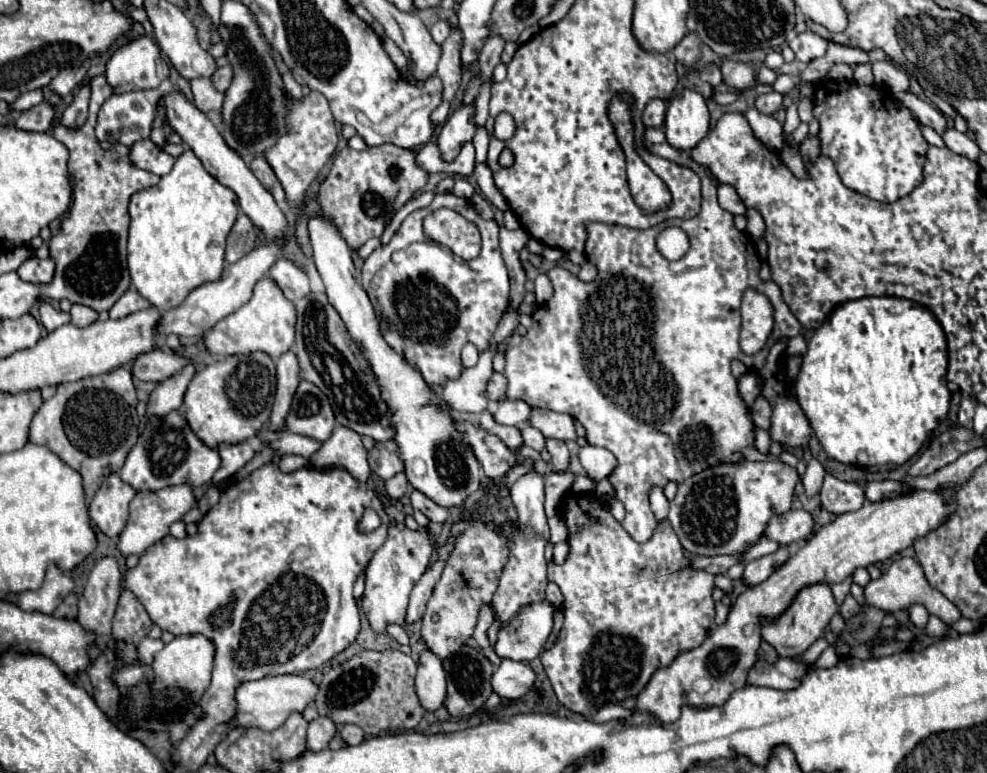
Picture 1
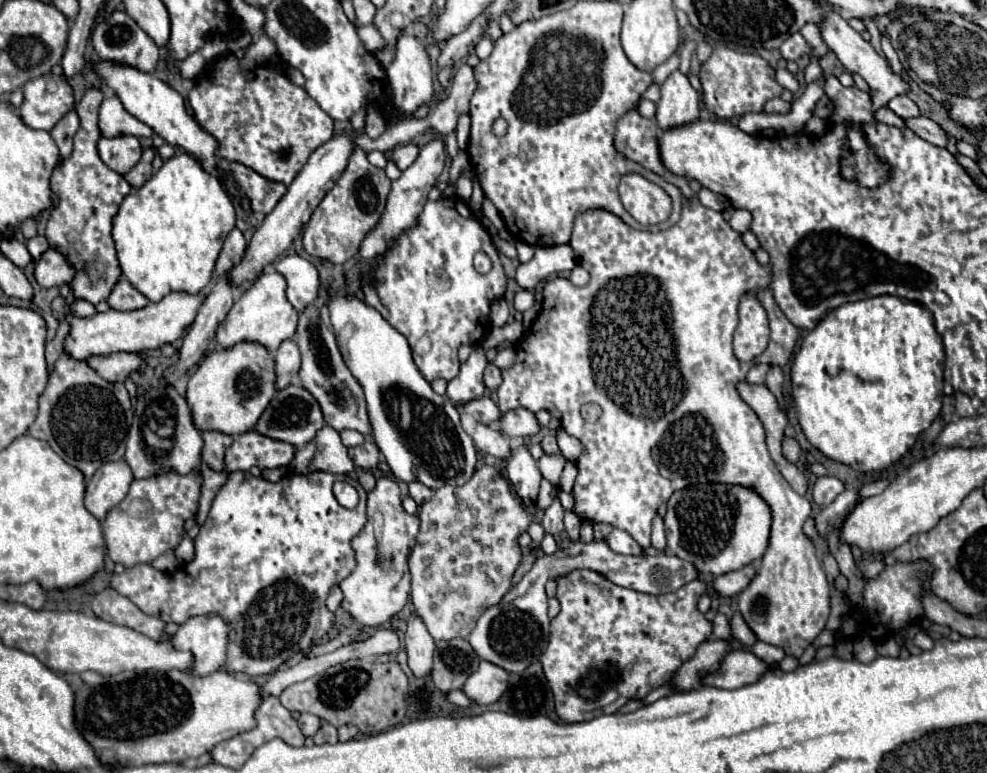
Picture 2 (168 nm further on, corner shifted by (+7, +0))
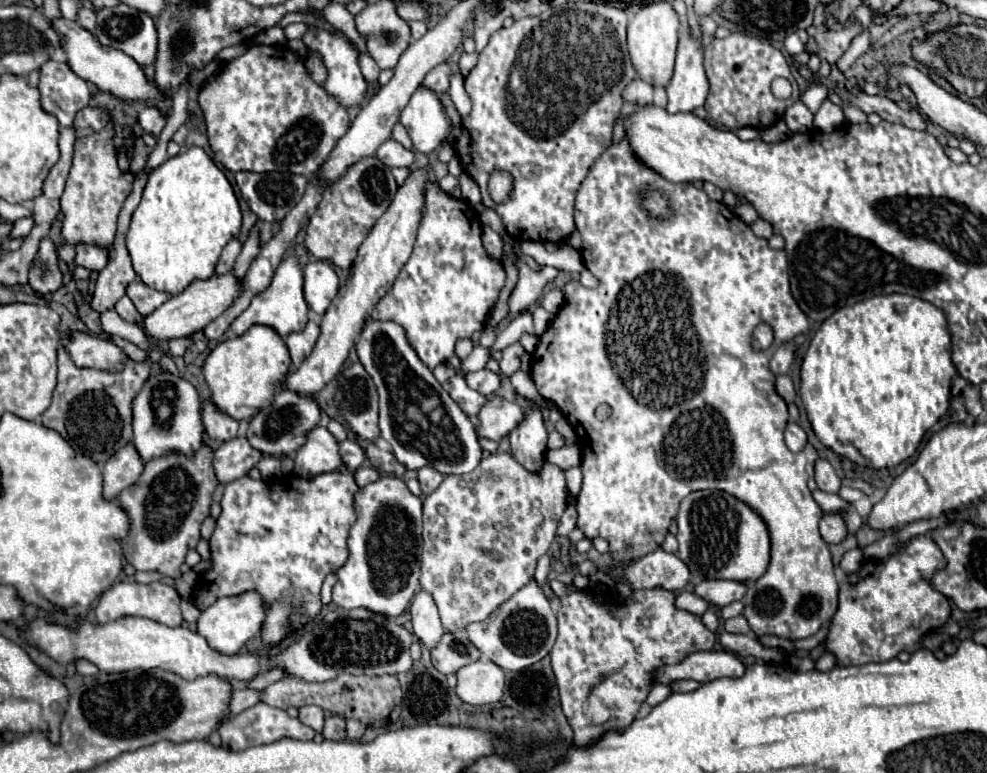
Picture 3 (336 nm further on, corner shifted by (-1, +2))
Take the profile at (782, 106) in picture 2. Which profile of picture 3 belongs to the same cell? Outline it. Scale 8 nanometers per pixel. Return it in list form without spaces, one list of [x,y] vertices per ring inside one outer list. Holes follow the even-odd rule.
[[[796,101],[784,111],[784,121],[792,133],[806,133],[808,129],[812,129],[812,119],[814,115],[802,101]]]

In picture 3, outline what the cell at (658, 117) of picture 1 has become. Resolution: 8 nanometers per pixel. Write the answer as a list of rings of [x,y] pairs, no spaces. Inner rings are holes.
[[[636,77],[626,85],[626,89],[622,93],[622,99],[628,101],[628,103],[636,103],[636,105],[650,105],[652,103],[652,93],[654,93],[652,85],[648,85],[648,83],[644,83],[642,79]]]

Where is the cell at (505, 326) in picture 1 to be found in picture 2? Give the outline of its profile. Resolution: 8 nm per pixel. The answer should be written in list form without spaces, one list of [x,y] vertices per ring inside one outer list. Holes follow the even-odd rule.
[[[476,345],[468,361],[460,365],[460,373],[452,381],[448,381],[446,395],[456,407],[470,403],[472,399],[480,399],[484,395],[486,387],[482,381],[482,373],[486,365],[488,365],[486,349],[482,345]]]

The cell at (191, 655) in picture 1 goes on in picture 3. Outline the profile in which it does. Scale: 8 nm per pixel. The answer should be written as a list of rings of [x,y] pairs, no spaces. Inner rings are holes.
[[[256,591],[222,597],[216,603],[212,603],[208,609],[202,611],[198,619],[198,633],[208,639],[208,645],[224,655],[238,653],[248,639],[252,639],[260,629],[264,621],[264,599]]]

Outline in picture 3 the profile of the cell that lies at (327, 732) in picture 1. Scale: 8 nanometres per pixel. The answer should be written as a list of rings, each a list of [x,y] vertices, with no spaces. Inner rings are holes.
[[[306,705],[298,709],[298,719],[312,727],[316,733],[322,733],[322,725],[324,725],[324,711],[318,705]]]

